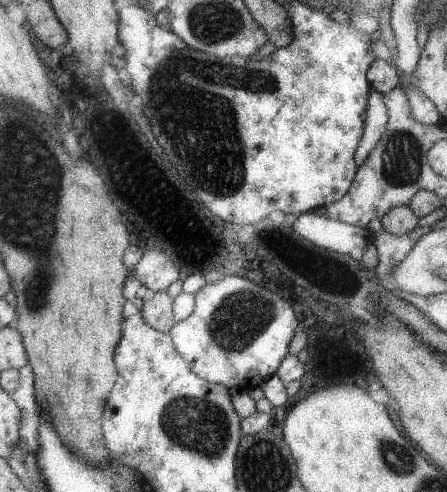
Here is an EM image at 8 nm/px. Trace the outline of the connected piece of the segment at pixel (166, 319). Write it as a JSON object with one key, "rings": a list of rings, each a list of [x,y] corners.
{"rings":[[[166,291],[149,294],[141,303],[145,320],[162,332],[170,333],[179,322],[176,320],[174,297]]]}

